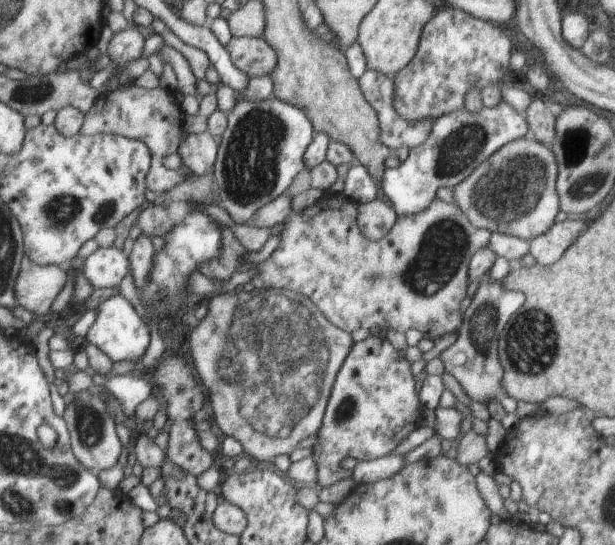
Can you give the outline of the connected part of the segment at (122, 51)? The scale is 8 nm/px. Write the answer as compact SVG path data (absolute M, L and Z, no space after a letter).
M130 26L124 31L114 33L107 47L111 63L125 66L126 63L140 59L144 53L144 35L138 28Z

